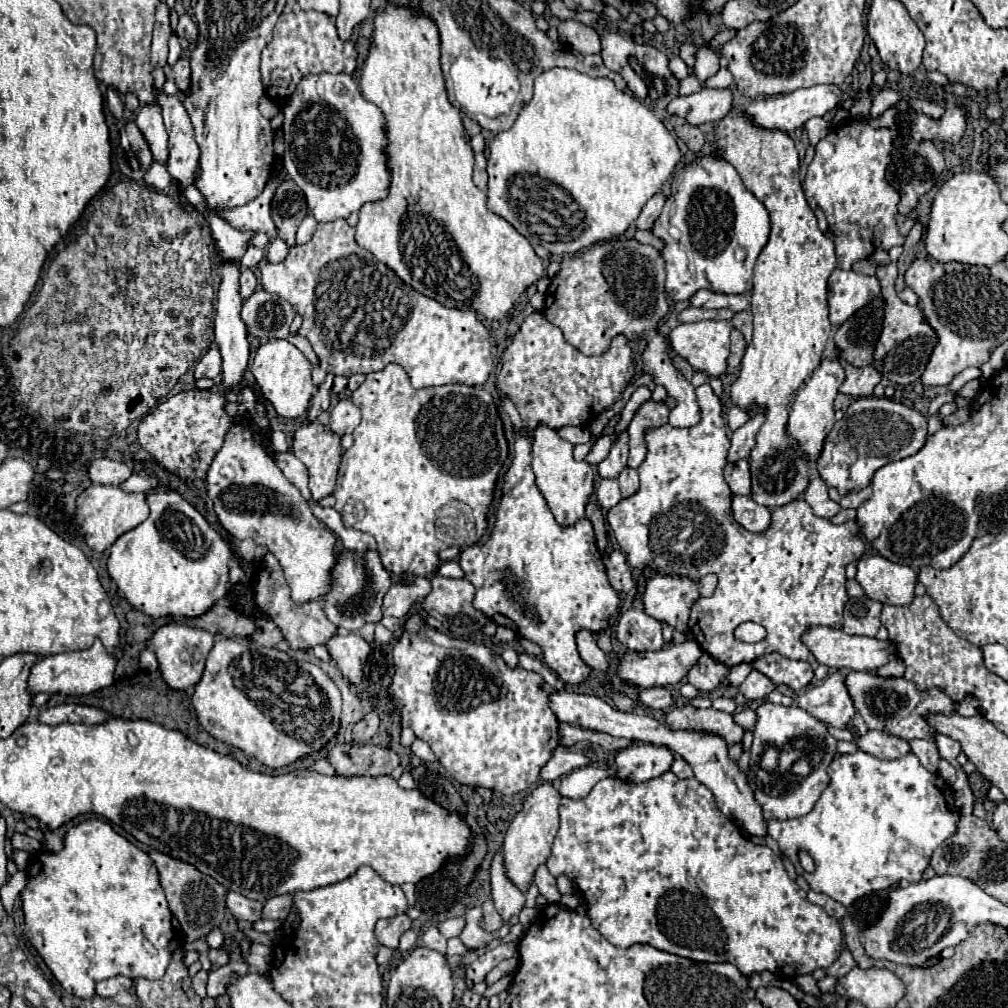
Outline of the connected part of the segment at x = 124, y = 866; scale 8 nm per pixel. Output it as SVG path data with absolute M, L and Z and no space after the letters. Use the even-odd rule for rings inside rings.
M96 817L72 827L64 835L64 849L60 853L34 853L32 855L30 865L28 865L28 885L22 891L22 909L24 909L24 923L26 923L26 929L28 929L28 937L32 941L32 945L36 947L36 951L40 953L40 957L46 961L46 965L50 967L50 971L54 973L54 977L58 979L58 983L64 987L66 993L72 993L72 995L84 997L84 999L94 997L96 983L104 981L104 979L110 979L110 977L124 975L124 977L130 977L130 979L138 979L138 977L144 977L144 979L150 979L150 981L160 979L164 975L170 959L172 959L172 951L184 947L184 935L182 935L180 923L168 909L164 891L158 883L158 871L156 871L154 863L150 861L150 857L144 851L140 851L136 845L132 845L130 841L120 837L106 821L96 819Z

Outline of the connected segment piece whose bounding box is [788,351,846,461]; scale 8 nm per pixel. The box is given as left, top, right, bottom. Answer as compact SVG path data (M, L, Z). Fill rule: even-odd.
M834 351L832 355L824 357L820 367L812 373L812 377L804 383L802 389L798 389L794 403L790 407L790 421L788 421L788 433L800 443L804 457L808 461L816 461L820 451L822 451L822 443L824 437L828 435L828 431L832 429L832 425L836 423L834 419L834 399L838 395L840 385L846 379L846 373L842 369L842 357L838 351Z

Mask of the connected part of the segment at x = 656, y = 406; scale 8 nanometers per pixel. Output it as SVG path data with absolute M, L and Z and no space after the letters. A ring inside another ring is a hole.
M646 401L640 405L636 411L634 419L628 425L628 435L630 435L630 467L638 467L644 457L646 457L646 431L654 427L662 427L668 423L668 409L664 403L654 403Z

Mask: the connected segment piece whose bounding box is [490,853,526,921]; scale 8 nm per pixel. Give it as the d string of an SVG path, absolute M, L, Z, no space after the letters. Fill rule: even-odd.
M496 853L494 859L492 859L490 877L492 877L492 899L494 899L494 905L496 905L498 913L504 917L504 921L508 921L512 915L520 913L520 909L524 907L526 897L524 897L524 891L518 889L508 879L502 853Z

